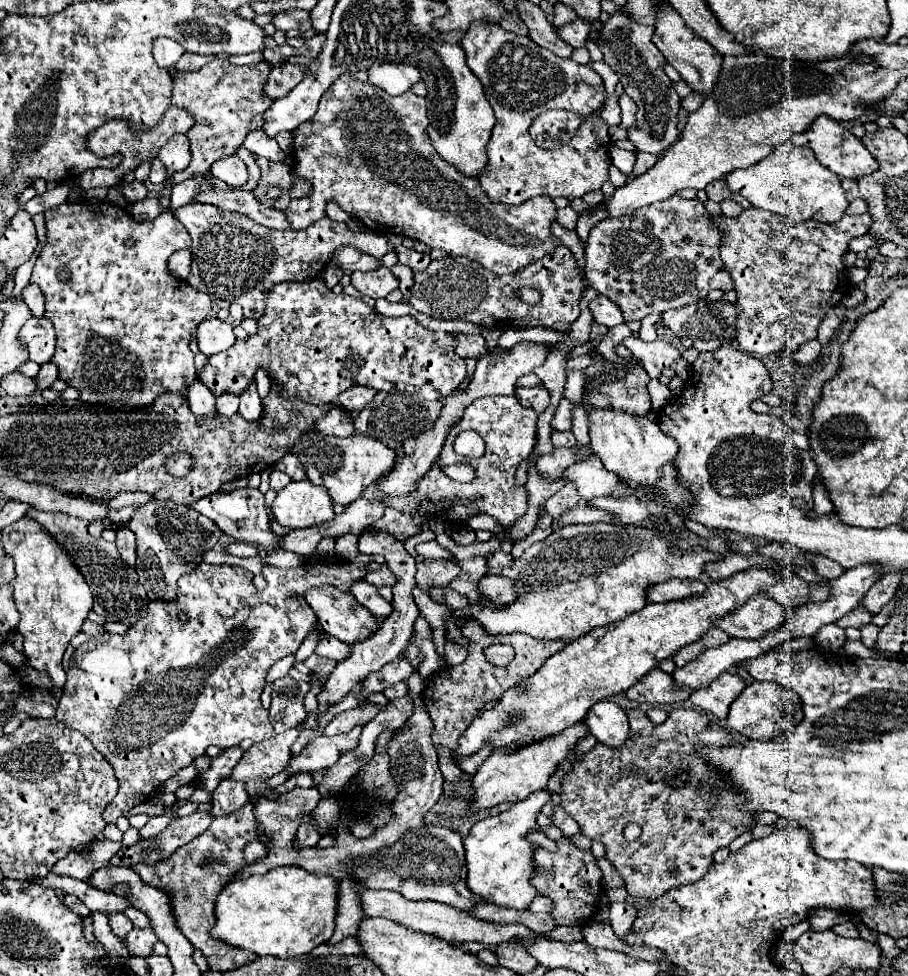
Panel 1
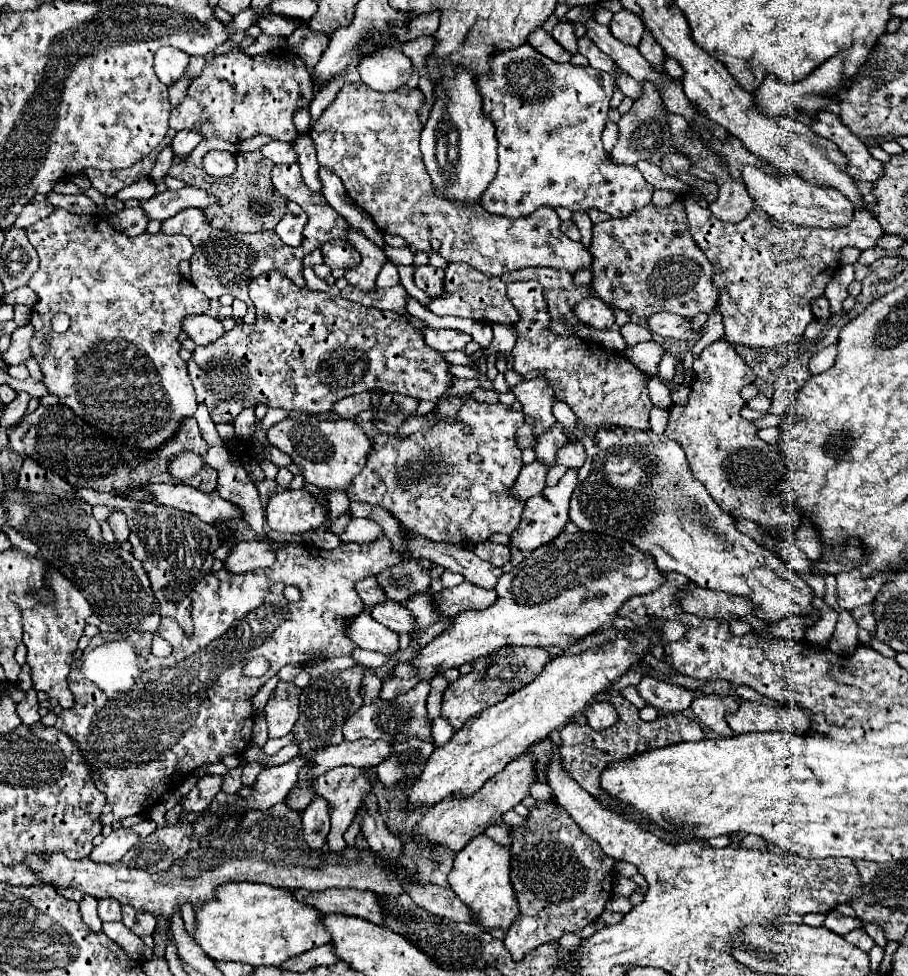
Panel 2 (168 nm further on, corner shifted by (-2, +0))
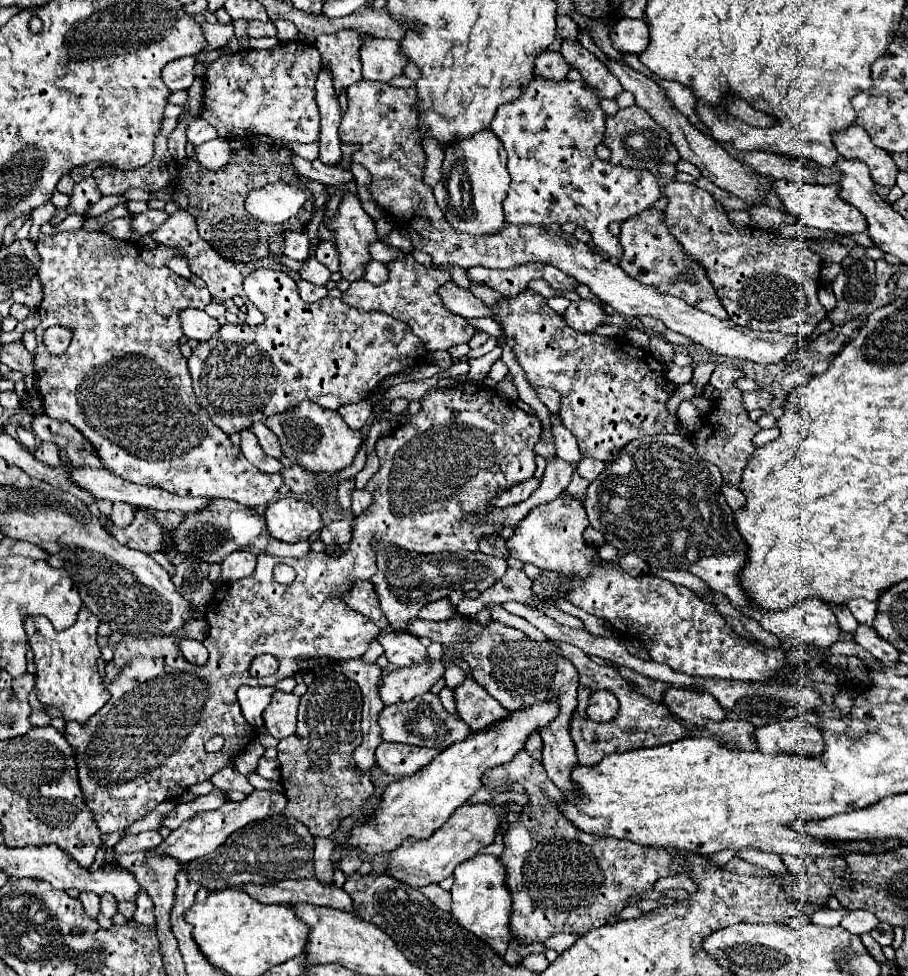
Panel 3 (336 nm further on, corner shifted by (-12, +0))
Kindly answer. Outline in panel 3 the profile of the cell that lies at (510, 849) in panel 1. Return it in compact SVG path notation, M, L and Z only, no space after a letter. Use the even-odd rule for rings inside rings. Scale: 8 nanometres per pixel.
M474 855L472 859L460 863L454 871L452 885L452 917L466 927L470 933L480 937L484 943L504 957L510 941L510 915L512 915L512 897L504 885L504 865L494 855Z

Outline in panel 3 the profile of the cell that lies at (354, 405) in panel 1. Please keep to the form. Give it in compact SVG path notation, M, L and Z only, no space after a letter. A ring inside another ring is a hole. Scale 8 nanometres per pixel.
M360 401L360 403L352 403L352 405L340 407L338 413L342 415L342 419L346 421L346 425L348 425L350 429L360 431L360 429L366 425L368 417L372 415L372 405L370 405L368 401Z

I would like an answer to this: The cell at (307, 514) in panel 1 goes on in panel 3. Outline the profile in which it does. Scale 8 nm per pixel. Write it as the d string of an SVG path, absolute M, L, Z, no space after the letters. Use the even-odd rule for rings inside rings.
M290 497L270 503L264 519L268 533L284 543L310 539L322 527L320 513L308 501L298 501Z

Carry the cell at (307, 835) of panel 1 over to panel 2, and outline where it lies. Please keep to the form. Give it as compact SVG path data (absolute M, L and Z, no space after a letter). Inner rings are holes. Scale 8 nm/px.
M316 795L314 803L306 807L302 815L302 827L304 827L304 839L312 849L320 849L326 841L326 835L330 831L330 805L322 795Z

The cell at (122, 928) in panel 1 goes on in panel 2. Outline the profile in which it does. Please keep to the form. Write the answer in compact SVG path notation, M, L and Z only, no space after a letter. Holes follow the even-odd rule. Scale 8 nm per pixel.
M100 899L98 901L98 915L106 921L122 921L122 907L116 899Z

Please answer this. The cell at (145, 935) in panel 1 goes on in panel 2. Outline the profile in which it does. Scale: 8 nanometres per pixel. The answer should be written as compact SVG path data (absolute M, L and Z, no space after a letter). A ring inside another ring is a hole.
M138 913L138 915L136 915L136 927L134 927L134 931L136 931L138 937L142 937L142 935L152 935L154 929L156 929L156 919L154 919L154 915L150 915L150 913Z

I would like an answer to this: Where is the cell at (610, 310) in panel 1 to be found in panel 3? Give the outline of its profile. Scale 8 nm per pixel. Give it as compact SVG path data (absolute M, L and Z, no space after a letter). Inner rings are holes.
M584 299L572 301L562 317L568 323L568 327L580 333L594 331L598 325L606 323L606 311L598 303L584 301Z

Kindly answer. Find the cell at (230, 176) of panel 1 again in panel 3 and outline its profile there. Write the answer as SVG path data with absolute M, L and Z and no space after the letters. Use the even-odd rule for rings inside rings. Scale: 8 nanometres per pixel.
M220 137L208 143L202 143L200 147L194 147L194 151L196 151L196 161L200 161L206 169L212 169L212 171L218 171L220 167L224 167L232 157L228 141Z

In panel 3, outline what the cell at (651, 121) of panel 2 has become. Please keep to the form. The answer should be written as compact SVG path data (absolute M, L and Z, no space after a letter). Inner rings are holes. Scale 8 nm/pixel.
M628 107L628 109L620 109L616 115L608 115L606 133L604 133L602 143L610 149L612 165L656 171L656 167L660 165L660 161L666 153L668 141L670 141L668 131L658 127L658 123L646 111L642 111L640 107Z

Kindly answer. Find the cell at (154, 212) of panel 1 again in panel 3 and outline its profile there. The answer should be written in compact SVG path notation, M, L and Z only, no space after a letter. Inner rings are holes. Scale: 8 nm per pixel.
M122 217L122 219L114 219L110 223L106 223L100 231L104 231L106 235L112 235L112 239L128 239L132 237L132 229L130 229L130 217Z

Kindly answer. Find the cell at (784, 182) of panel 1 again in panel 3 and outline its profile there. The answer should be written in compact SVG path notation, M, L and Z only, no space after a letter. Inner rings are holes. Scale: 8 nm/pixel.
M774 181L774 189L776 189L776 195L780 197L780 201L784 203L786 211L810 227L830 229L836 233L866 231L864 215L856 207L852 207L850 203L840 199L838 185L796 185L796 183L788 183L788 181Z

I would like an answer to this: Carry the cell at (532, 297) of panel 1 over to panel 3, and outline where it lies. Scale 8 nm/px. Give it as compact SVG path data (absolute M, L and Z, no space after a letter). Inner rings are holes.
M450 281L440 289L440 297L444 305L456 315L462 315L466 319L490 317L502 327L506 345L516 355L516 361L526 373L526 379L532 385L554 389L560 395L560 421L564 423L568 431L572 431L584 457L610 463L612 459L616 459L618 451L624 449L624 445L628 445L632 439L640 439L644 435L660 435L660 433L678 431L678 419L666 407L676 387L666 379L664 367L650 351L634 347L624 337L612 339L612 337L602 337L596 333L572 331L564 323L564 319L546 305L546 299L534 293L532 289L524 289L512 299L502 297L496 305L484 305L484 301L474 297L468 289L460 289Z

